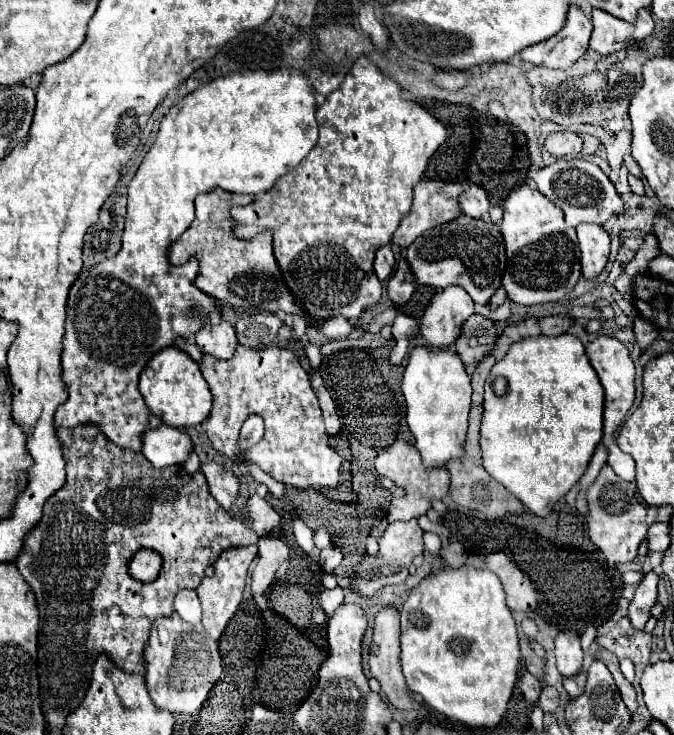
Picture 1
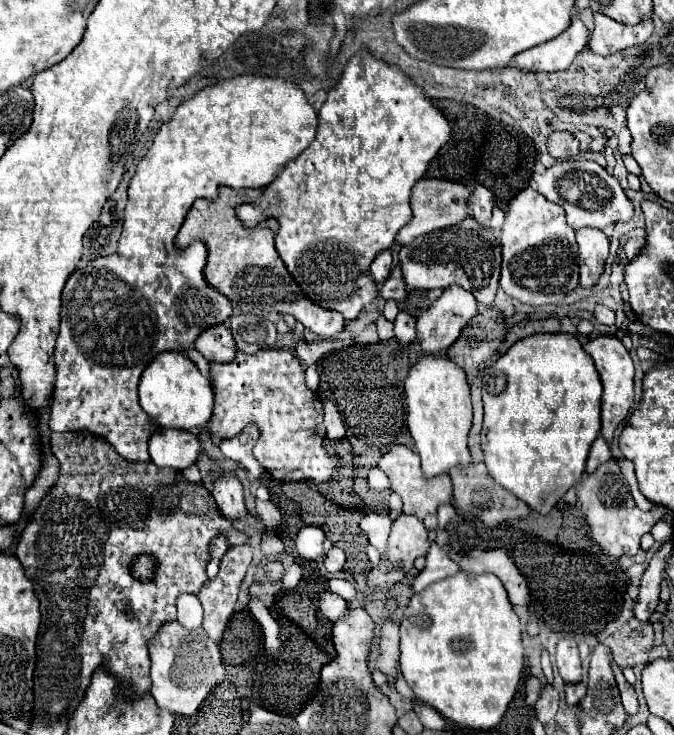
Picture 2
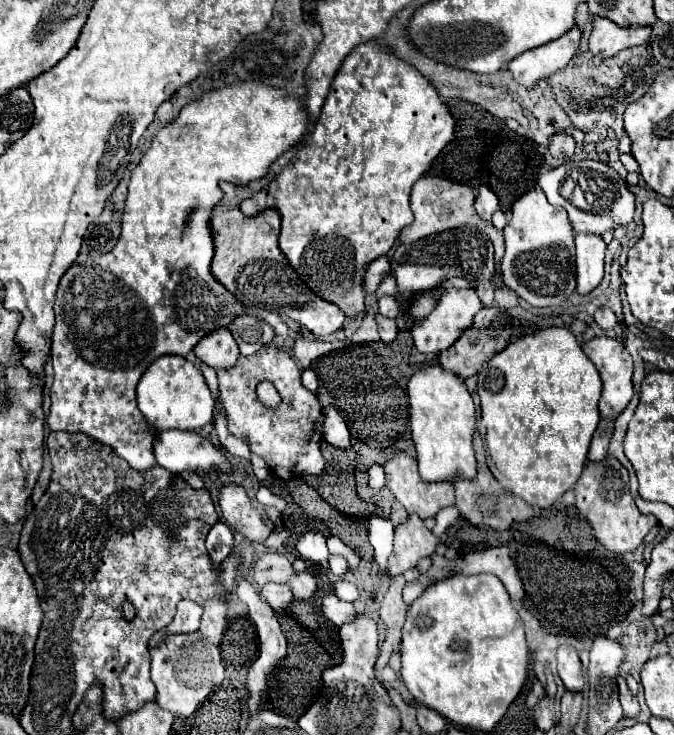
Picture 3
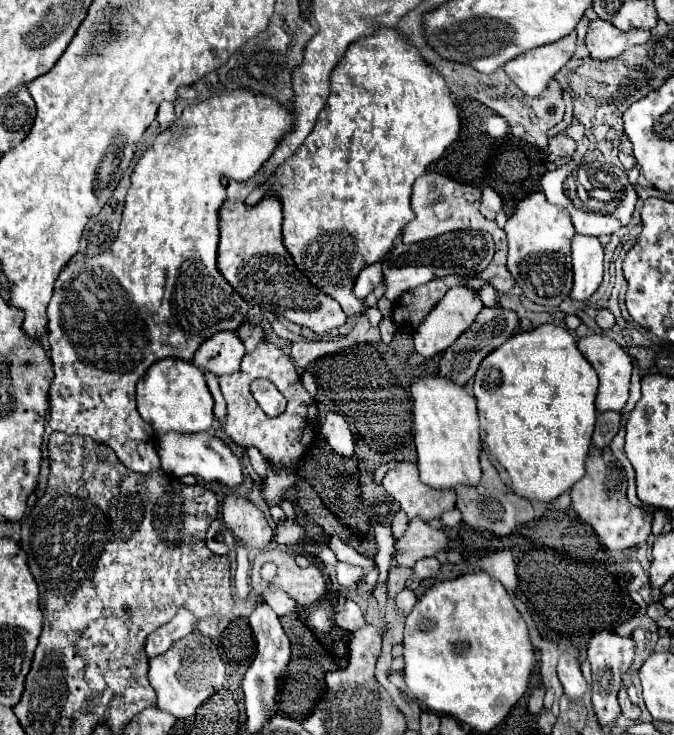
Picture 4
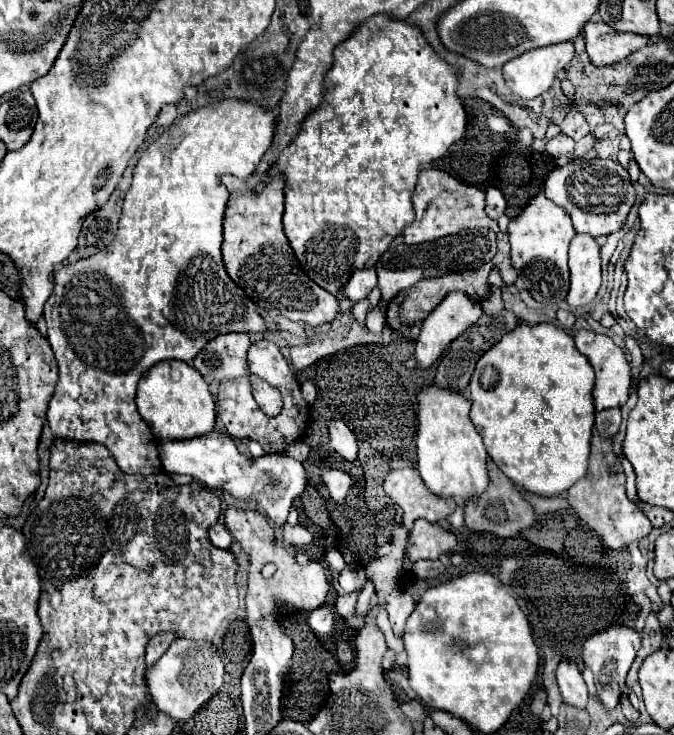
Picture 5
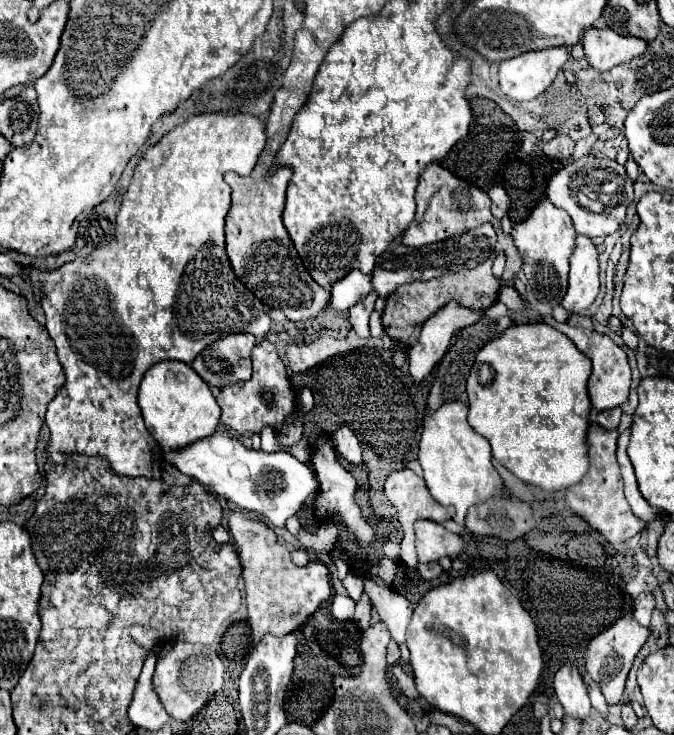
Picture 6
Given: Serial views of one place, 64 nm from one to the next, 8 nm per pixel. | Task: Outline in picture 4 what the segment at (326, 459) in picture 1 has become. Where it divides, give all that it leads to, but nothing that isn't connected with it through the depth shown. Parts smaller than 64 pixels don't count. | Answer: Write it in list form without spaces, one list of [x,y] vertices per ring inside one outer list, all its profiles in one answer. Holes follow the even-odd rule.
[[[260,342],[260,346],[254,348],[254,352],[248,352],[242,360],[240,372],[232,376],[220,376],[220,388],[226,400],[226,424],[224,432],[240,446],[256,446],[268,462],[280,466],[280,464],[290,464],[290,466],[300,466],[302,456],[306,454],[308,446],[314,440],[316,434],[316,402],[306,394],[300,376],[292,364],[292,360],[274,344],[270,342]],[[256,378],[268,378],[276,388],[284,394],[286,398],[286,410],[282,416],[268,418],[256,400],[250,394],[250,382]]]

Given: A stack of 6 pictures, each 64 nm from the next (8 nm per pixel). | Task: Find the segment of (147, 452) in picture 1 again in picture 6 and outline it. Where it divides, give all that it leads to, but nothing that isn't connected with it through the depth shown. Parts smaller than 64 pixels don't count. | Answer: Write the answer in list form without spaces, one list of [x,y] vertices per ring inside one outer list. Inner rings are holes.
[[[292,412],[286,416],[282,428],[276,434],[278,444],[282,450],[278,452],[264,452],[246,448],[236,436],[232,436],[228,430],[218,430],[212,436],[198,440],[196,444],[180,450],[180,452],[168,452],[166,460],[172,462],[182,474],[188,474],[196,478],[200,484],[204,484],[212,494],[218,498],[234,502],[238,508],[246,512],[254,512],[262,520],[268,520],[276,528],[284,528],[286,520],[298,514],[300,508],[306,506],[308,498],[314,496],[318,490],[318,482],[310,470],[308,464],[296,460],[286,448],[298,444],[304,438],[304,422],[300,412]],[[264,476],[280,476],[280,488],[276,492],[264,492]]]

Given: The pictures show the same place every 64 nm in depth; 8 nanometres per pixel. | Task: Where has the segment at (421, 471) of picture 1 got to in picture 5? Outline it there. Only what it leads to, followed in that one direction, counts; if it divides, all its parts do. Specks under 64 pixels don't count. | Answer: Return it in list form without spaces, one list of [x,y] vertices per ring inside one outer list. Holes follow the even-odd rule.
[[[414,468],[392,470],[384,480],[384,490],[392,498],[392,502],[402,508],[402,522],[408,535],[413,528],[414,520],[424,518],[430,522],[438,522],[448,518],[456,508],[454,500],[434,496],[422,482],[418,470]]]

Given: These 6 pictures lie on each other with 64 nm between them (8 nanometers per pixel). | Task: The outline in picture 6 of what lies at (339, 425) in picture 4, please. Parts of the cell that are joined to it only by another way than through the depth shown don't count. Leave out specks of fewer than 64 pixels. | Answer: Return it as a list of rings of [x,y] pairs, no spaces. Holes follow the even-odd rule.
[[[346,426],[338,428],[338,430],[332,434],[332,438],[334,438],[336,450],[338,450],[350,464],[354,464],[354,466],[360,466],[360,464],[362,464],[362,448],[360,448],[360,442],[358,442],[356,434],[354,434],[350,428],[346,428]]]

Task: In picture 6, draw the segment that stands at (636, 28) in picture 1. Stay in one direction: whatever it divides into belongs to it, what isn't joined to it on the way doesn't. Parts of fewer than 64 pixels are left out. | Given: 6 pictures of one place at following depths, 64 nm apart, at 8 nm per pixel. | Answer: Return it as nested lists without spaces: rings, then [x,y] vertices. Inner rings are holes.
[[[590,28],[582,38],[588,64],[598,72],[608,72],[646,52],[646,42],[634,36],[620,36],[610,28]]]

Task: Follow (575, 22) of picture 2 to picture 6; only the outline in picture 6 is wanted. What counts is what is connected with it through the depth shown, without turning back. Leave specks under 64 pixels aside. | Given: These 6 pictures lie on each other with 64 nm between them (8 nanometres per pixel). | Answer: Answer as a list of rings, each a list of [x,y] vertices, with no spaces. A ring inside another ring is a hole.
[[[548,48],[548,50],[528,52],[528,54],[508,58],[504,62],[500,62],[500,68],[498,68],[500,88],[512,100],[520,100],[520,102],[522,100],[534,100],[538,94],[542,94],[554,82],[556,72],[564,66],[566,60],[568,60],[566,48]]]

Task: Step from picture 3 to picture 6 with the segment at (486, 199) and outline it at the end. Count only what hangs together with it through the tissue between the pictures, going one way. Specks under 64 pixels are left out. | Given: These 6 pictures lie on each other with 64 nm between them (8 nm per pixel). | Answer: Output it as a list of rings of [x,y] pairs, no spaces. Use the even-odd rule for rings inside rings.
[[[492,186],[488,190],[488,194],[490,194],[490,200],[492,200],[492,206],[490,206],[492,214],[496,218],[506,216],[508,214],[508,208],[510,208],[510,196],[506,194],[506,190],[502,186]]]

